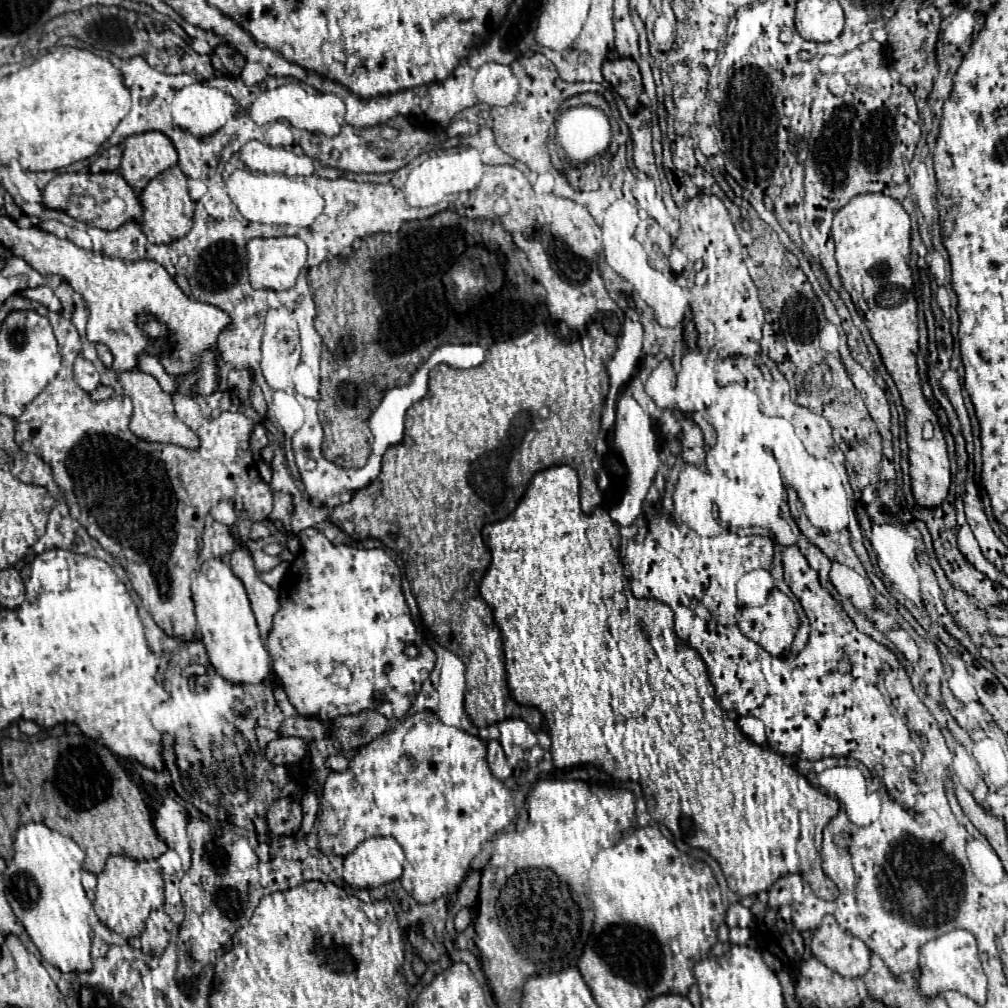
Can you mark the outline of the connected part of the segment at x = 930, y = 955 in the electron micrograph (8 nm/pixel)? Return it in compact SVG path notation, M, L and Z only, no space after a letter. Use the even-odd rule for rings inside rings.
M952 930L920 946L920 968L918 968L916 984L924 998L936 998L946 990L956 990L972 998L976 1004L986 1004L988 978L982 968L976 938L968 930Z

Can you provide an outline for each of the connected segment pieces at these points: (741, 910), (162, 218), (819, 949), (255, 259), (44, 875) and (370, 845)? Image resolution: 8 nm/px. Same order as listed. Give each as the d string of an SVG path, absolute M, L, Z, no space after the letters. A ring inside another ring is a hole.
M740 902L730 906L730 910L728 910L728 918L726 918L726 922L728 922L730 926L736 926L736 924L738 924L738 926L748 926L750 920L752 920L750 910L744 908Z
M172 166L170 170L164 170L158 178L154 178L140 194L144 214L140 218L140 226L150 242L154 244L168 244L182 236L186 236L192 228L192 214L194 214L194 202L188 196L188 178L182 174L178 166Z
M830 914L824 916L822 924L816 928L810 948L814 958L844 978L862 978L870 968L868 946L840 928Z
M280 236L280 238L252 238L248 242L248 272L250 284L254 288L268 290L288 290L296 284L296 278L306 264L308 248L296 236Z
M30 822L30 824L22 824L18 828L16 838L14 838L14 858L8 864L8 868L4 870L6 898L8 898L16 918L24 924L28 936L40 950L42 958L46 962L50 962L52 966L60 968L62 972L88 972L92 968L90 920L88 920L92 902L88 900L88 896L80 884L82 862L84 862L84 852L72 838L50 830L42 822Z
M374 836L344 856L344 880L352 888L378 888L402 876L404 850L392 836Z

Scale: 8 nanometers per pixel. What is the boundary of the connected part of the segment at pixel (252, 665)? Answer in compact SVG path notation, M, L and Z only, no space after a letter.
M210 558L202 564L196 576L196 618L202 634L202 642L206 646L210 664L216 674L234 684L260 684L270 674L270 652L260 638L260 630L250 608L250 600L242 582L234 576L230 566L226 566L220 558Z

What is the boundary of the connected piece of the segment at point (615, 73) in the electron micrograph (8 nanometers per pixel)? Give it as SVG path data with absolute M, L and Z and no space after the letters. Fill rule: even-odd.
M616 56L614 60L606 60L602 64L602 74L604 80L610 82L614 90L626 100L630 112L636 112L640 106L638 96L642 92L642 76L638 64L632 58Z

